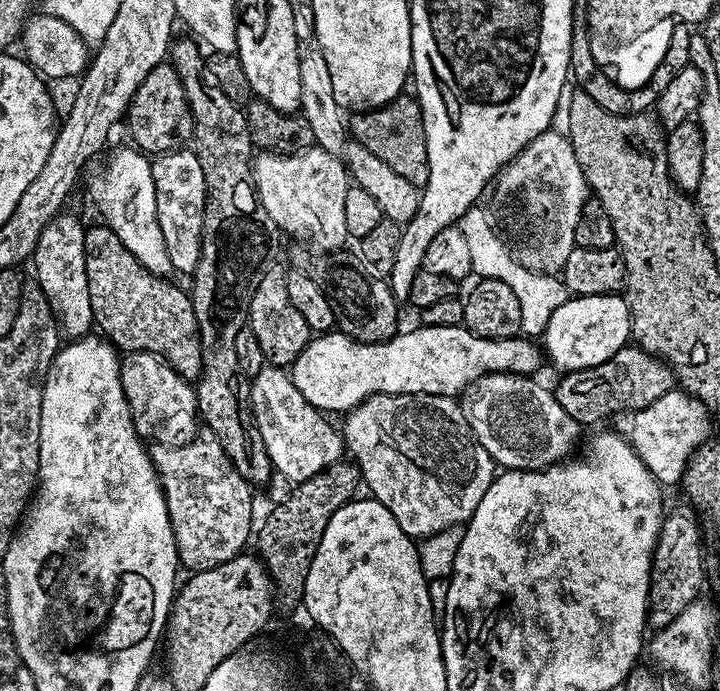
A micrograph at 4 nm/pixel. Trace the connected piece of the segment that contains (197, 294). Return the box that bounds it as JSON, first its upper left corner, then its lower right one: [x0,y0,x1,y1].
[170,39,282,486]

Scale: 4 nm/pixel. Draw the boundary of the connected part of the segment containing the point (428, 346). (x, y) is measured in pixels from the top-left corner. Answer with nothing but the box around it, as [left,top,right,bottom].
[290,326,542,414]

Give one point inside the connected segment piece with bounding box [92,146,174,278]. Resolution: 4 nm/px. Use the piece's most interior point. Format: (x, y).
(125, 194)

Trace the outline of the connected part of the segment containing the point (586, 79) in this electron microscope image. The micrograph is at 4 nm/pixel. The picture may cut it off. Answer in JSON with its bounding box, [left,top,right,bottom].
[570,2,692,116]

